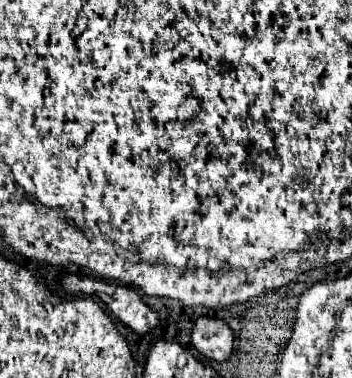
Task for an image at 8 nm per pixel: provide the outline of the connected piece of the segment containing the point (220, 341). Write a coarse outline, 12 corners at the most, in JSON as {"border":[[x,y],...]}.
{"border":[[200,317],[192,345],[208,359],[232,355],[234,333],[220,319]]}

